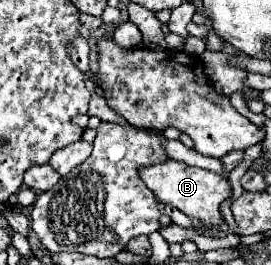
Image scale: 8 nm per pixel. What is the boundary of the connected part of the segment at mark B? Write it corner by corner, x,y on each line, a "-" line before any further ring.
168,159
164,165
152,165
152,169
140,169
140,177
146,183
146,187
158,197
160,203
174,205
190,219
198,219
200,223
210,227
218,227
224,223
220,205
232,195
232,189
226,177
200,167
188,167
174,159

